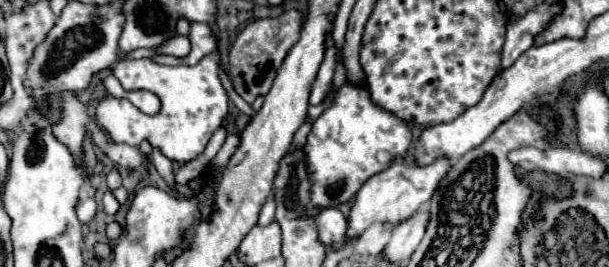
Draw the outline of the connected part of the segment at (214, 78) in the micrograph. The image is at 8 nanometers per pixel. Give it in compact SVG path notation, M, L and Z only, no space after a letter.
M219 53L203 57L195 67L187 65L157 65L151 59L121 59L113 73L119 77L125 91L151 91L161 99L161 111L153 117L141 113L129 99L115 99L107 95L99 101L95 119L109 133L115 143L127 143L137 147L143 139L149 139L153 147L159 147L161 153L177 163L189 163L197 159L211 135L217 131L221 121L227 117L227 93L217 75L219 71Z

